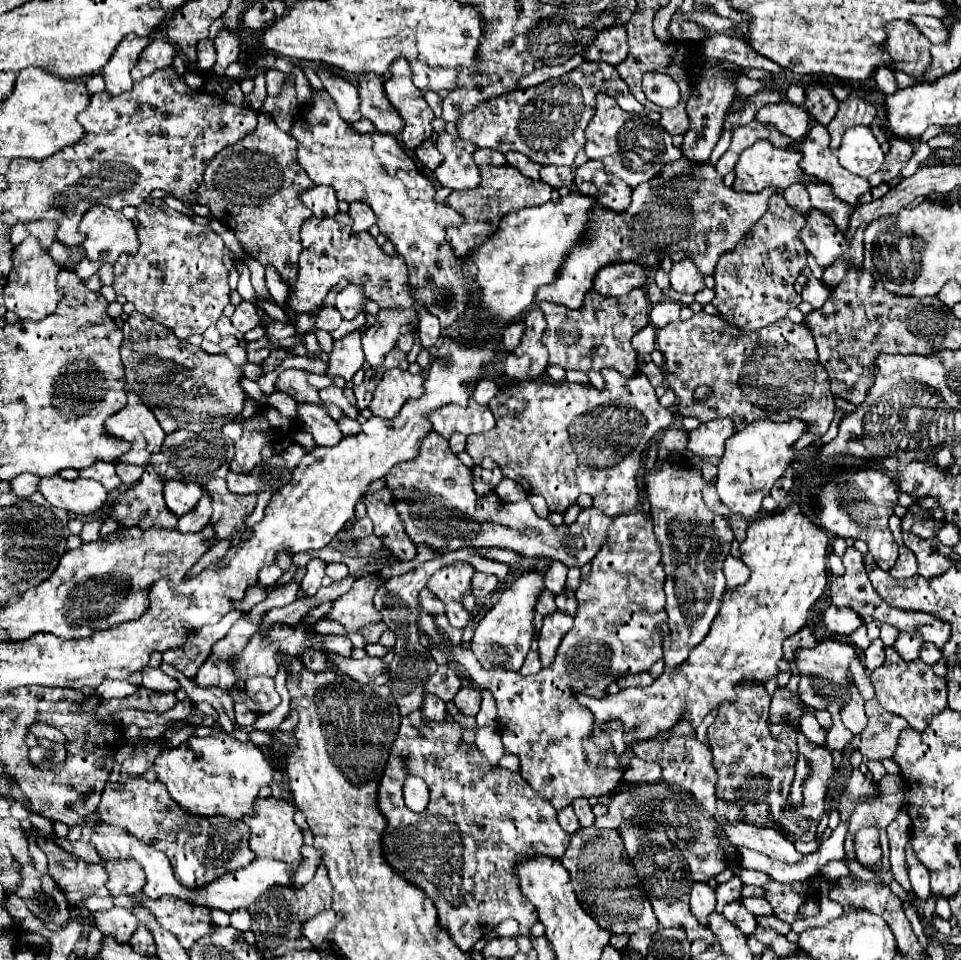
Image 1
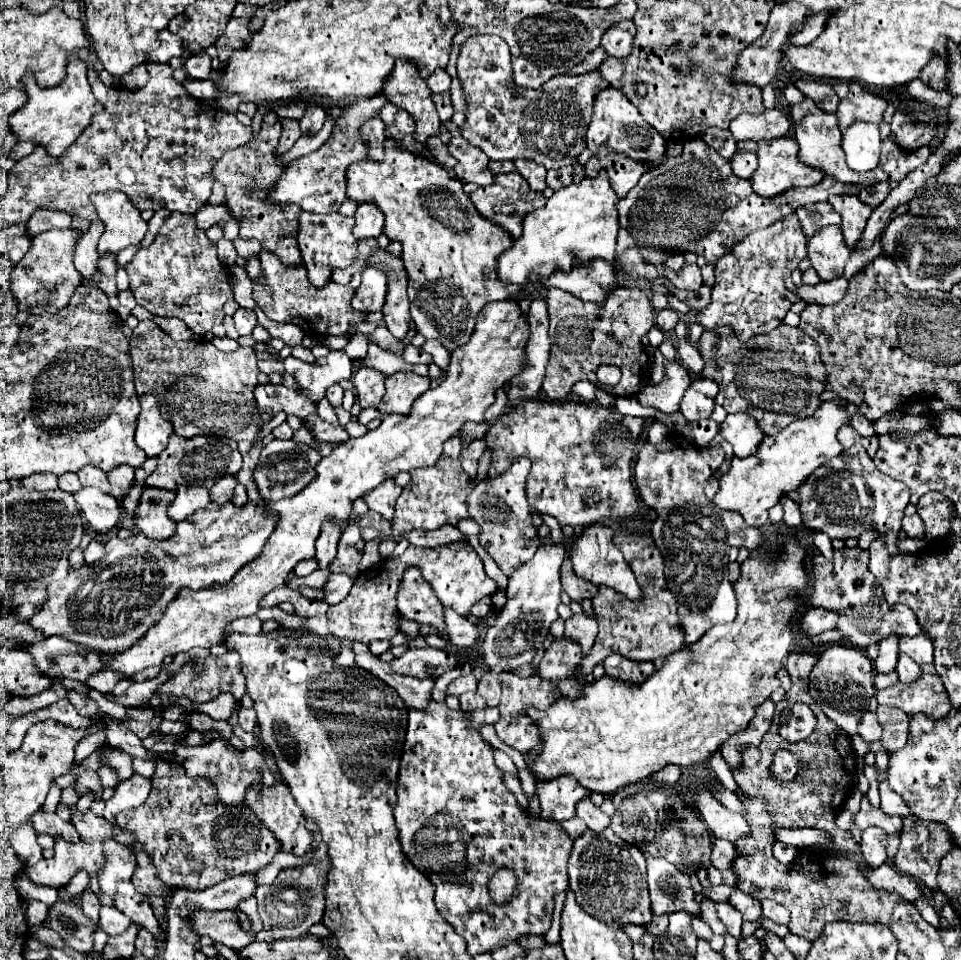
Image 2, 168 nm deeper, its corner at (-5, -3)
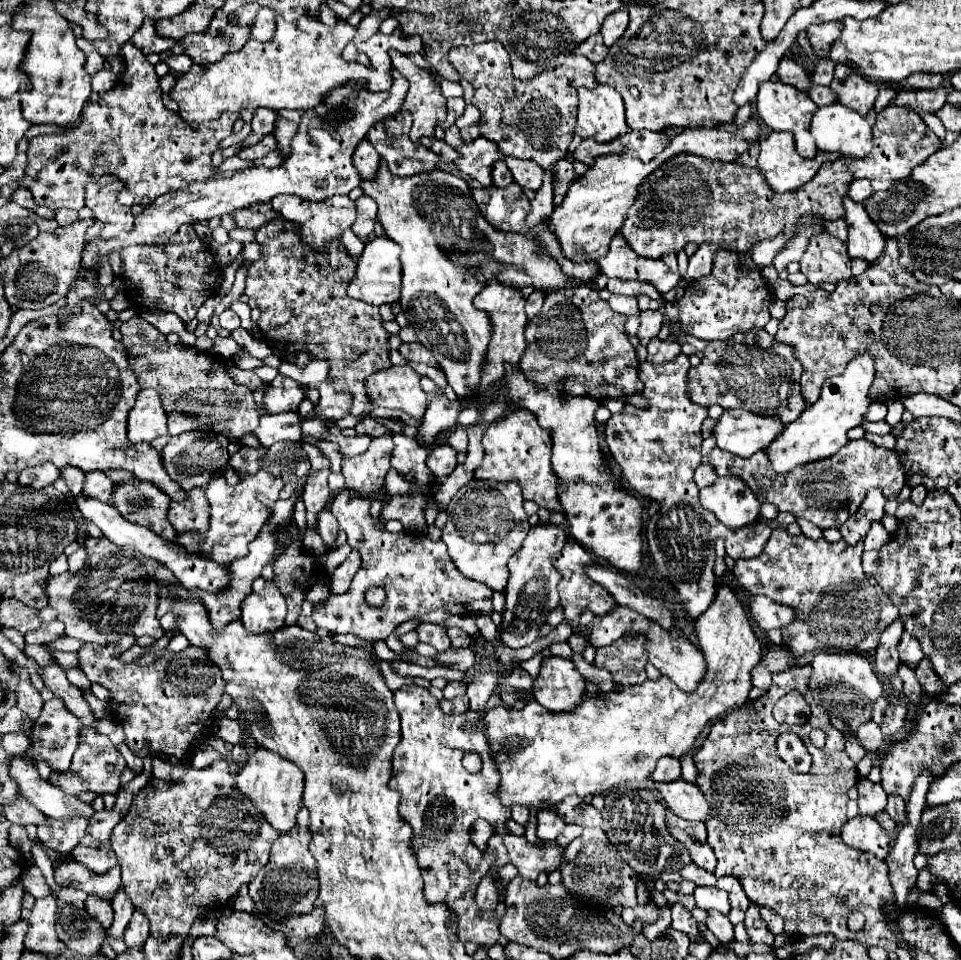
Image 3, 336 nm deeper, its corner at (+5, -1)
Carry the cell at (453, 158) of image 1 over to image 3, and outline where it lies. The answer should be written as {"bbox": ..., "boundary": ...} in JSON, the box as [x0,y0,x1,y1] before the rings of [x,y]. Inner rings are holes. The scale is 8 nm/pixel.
{"bbox":[456,138,504,186],"boundary":[[[476,138],[464,144],[458,152],[460,158],[456,160],[456,166],[472,180],[478,180],[482,186],[490,186],[494,164],[498,160],[504,160],[504,154],[498,150],[498,144],[488,138]]]}

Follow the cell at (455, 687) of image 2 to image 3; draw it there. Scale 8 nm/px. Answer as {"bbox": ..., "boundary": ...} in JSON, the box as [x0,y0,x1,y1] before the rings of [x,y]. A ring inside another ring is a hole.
{"bbox":[444,682,466,698],"boundary":[[[448,682],[444,688],[444,698],[456,698],[456,696],[464,696],[466,694],[466,684],[464,682]]]}

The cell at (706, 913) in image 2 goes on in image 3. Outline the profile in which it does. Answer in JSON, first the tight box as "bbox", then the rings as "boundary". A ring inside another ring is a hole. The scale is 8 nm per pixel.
{"bbox":[706,910,734,944],"boundary":[[[708,910],[706,926],[718,938],[720,944],[730,944],[734,940],[734,926],[730,924],[726,914],[720,914],[718,910]]]}

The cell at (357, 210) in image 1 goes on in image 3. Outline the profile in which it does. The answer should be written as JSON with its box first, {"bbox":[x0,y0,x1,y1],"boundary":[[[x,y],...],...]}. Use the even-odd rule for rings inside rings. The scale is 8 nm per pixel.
{"bbox":[352,196,376,242],"boundary":[[[360,196],[356,200],[356,220],[352,224],[352,230],[362,242],[366,242],[370,232],[374,230],[374,220],[376,220],[376,202],[370,196]]]}

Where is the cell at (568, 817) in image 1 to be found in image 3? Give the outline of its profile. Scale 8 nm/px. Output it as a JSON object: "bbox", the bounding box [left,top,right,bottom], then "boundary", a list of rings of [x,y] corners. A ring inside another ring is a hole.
{"bbox":[556,826,582,848],"boundary":[[[566,826],[562,832],[560,832],[560,836],[556,838],[556,842],[564,848],[564,846],[568,846],[574,838],[578,838],[582,834],[582,828],[580,826]]]}

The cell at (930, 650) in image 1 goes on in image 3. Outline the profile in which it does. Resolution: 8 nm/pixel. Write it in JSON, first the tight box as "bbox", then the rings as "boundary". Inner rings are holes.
{"bbox":[898,632,924,664],"boundary":[[[904,632],[898,644],[900,650],[900,658],[902,662],[910,662],[910,664],[918,664],[924,658],[924,652],[920,648],[920,642],[916,642],[916,638],[912,638],[912,634]]]}

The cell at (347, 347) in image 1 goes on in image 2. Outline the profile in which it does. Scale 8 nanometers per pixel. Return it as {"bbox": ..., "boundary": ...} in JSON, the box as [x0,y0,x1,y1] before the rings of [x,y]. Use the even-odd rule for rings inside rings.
{"bbox":[284,350,352,402],"boundary":[[[334,350],[326,358],[318,358],[312,364],[296,360],[292,356],[284,358],[284,368],[296,378],[304,396],[320,402],[328,386],[348,380],[352,376],[352,360],[344,350]]]}

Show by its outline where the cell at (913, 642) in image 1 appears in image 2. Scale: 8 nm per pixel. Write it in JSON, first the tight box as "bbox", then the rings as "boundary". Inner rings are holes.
{"bbox":[896,654,922,684],"boundary":[[[900,654],[900,658],[898,658],[898,666],[896,666],[896,672],[898,672],[898,676],[900,676],[900,682],[904,682],[904,684],[914,682],[914,680],[922,674],[920,666],[918,666],[910,656],[906,656],[906,654]]]}

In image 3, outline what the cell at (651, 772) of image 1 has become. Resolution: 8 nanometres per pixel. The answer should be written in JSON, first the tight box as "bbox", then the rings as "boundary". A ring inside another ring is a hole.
{"bbox":[652,758,680,784],"boundary":[[[662,758],[652,774],[652,780],[662,784],[662,782],[672,782],[680,778],[680,762],[676,758]]]}

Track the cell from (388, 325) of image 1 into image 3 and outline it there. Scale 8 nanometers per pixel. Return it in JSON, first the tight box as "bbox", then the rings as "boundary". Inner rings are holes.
{"bbox":[302,380,348,420],"boundary":[[[330,380],[320,384],[318,392],[320,392],[318,404],[314,406],[312,412],[302,416],[302,420],[312,420],[312,418],[340,420],[340,418],[344,418],[348,414],[348,394],[336,394]]]}

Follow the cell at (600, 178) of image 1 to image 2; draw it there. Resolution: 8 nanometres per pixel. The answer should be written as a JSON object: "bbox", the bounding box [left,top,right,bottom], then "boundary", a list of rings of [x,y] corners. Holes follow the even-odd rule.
{"bbox":[584,152,648,198],"boundary":[[[596,152],[584,166],[586,176],[594,178],[600,170],[608,172],[610,184],[614,192],[620,198],[626,198],[626,194],[636,186],[640,176],[648,172],[646,164],[638,164],[638,160],[630,160],[626,156],[606,156],[606,152]]]}

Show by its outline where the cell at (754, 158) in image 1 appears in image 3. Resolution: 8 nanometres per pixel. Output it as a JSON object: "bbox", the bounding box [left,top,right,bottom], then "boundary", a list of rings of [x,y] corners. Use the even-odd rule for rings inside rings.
{"bbox":[758,132,838,192],"boundary":[[[772,132],[768,138],[760,140],[760,156],[758,156],[758,168],[764,172],[770,188],[774,192],[788,192],[804,186],[814,178],[818,168],[826,160],[836,160],[838,154],[828,154],[828,152],[818,152],[816,158],[802,158],[796,148],[794,148],[794,136],[790,132]]]}

